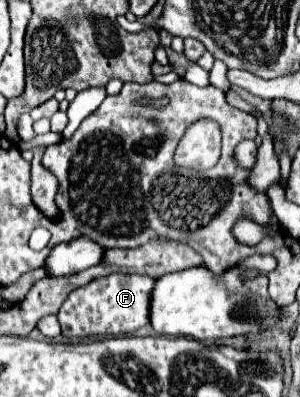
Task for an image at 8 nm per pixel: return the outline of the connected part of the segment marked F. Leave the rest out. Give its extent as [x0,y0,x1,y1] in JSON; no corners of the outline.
[57,273,153,339]

